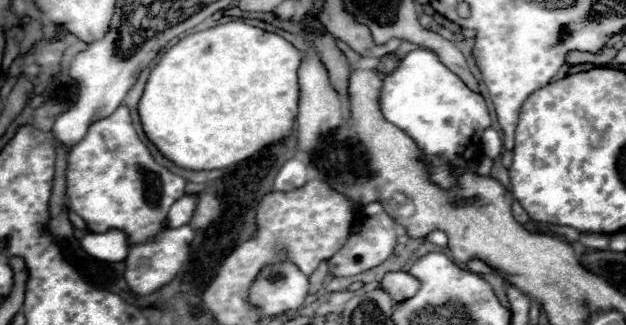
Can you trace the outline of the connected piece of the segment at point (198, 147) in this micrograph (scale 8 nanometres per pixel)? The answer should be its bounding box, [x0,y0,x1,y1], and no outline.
[138,20,304,170]

